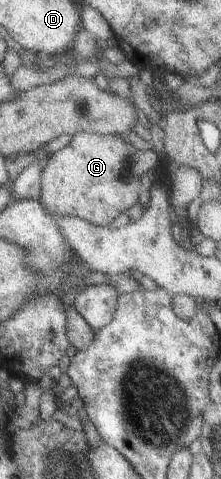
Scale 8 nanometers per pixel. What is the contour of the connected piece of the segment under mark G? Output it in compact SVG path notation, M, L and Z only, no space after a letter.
M78 131L69 145L49 155L40 180L39 201L44 209L109 226L120 214L144 200L141 177L155 169L161 157L152 150L135 149L125 136Z

